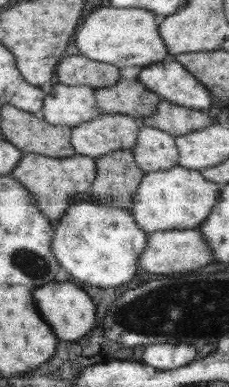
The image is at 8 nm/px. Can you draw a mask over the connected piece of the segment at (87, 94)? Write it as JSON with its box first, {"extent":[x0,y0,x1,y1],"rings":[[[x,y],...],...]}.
{"extent":[41,82,101,126],"rings":[[[60,82],[48,88],[41,117],[50,124],[78,126],[101,115],[91,86],[66,86]]]}

